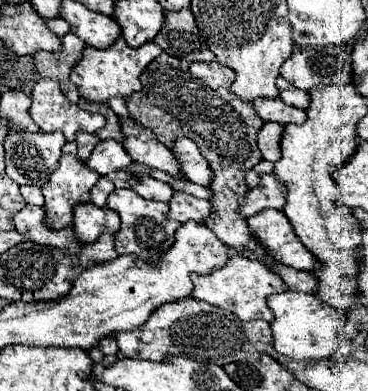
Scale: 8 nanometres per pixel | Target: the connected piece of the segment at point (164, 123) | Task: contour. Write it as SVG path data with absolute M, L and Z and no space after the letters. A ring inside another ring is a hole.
M161 52L141 74L141 92L127 96L125 102L133 120L145 128L151 128L157 140L167 148L171 148L175 138L181 136L191 138L199 146L203 158L213 168L211 190L215 196L211 198L213 208L211 216L207 218L207 226L211 226L213 232L219 234L219 238L241 256L263 262L267 252L251 236L247 218L239 214L239 208L247 194L243 178L257 162L261 162L257 132L265 122L255 114L251 102L243 102L231 94L231 82L235 82L235 70L221 66L219 62L189 64L169 56L167 52Z

